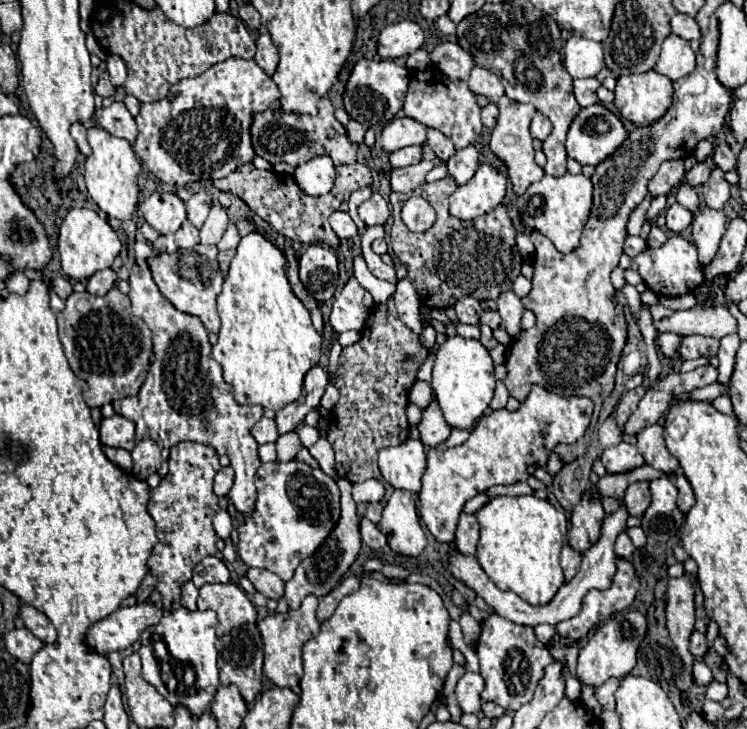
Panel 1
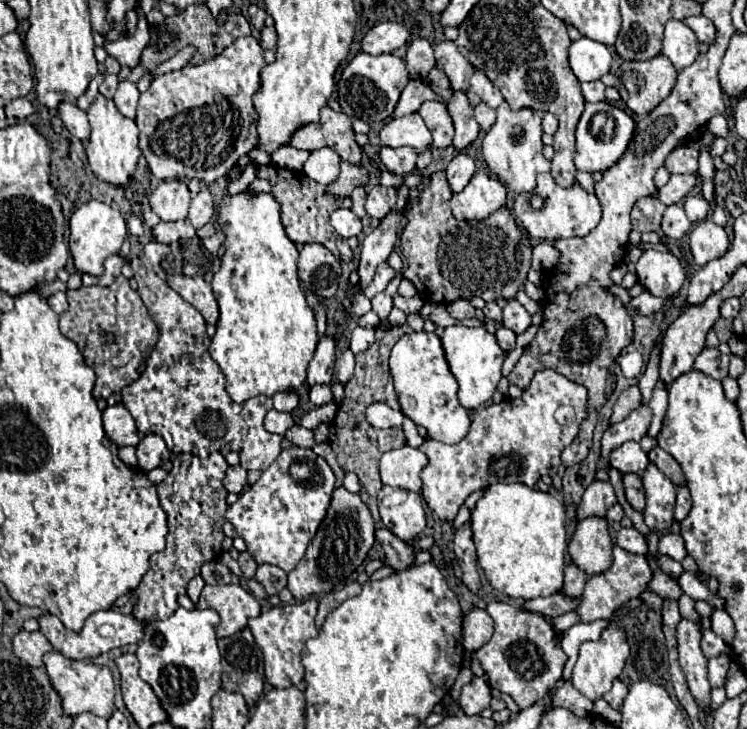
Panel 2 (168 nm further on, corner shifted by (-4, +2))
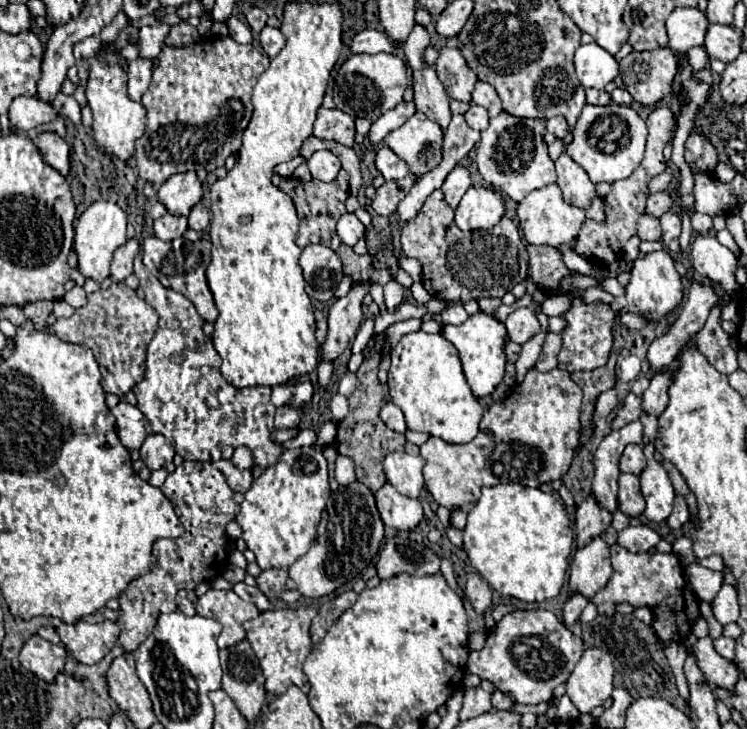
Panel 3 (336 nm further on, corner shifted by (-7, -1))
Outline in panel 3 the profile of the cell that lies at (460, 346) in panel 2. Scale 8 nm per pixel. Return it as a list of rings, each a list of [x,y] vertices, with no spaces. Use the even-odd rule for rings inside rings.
[[[479,311],[477,315],[471,315],[463,325],[445,325],[443,327],[443,335],[447,341],[451,341],[455,345],[455,349],[459,351],[459,359],[463,365],[463,373],[465,379],[473,391],[473,395],[477,399],[491,395],[495,391],[495,387],[503,381],[505,375],[505,343],[507,343],[507,331],[505,325],[499,323],[493,315],[487,315],[483,311]]]

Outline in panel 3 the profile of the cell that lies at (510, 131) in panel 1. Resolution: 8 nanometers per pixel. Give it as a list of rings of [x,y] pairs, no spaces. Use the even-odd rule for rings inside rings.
[[[505,111],[501,115],[493,117],[489,127],[481,133],[481,141],[477,143],[477,159],[475,161],[477,161],[477,167],[479,167],[479,173],[483,175],[483,179],[487,183],[491,183],[493,189],[509,195],[517,203],[523,201],[531,191],[541,189],[547,183],[553,183],[555,167],[547,155],[547,143],[543,141],[543,133],[545,133],[545,123],[541,119],[519,119]]]

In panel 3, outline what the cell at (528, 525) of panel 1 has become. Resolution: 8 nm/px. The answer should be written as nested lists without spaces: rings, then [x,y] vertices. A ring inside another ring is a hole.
[[[513,483],[483,487],[483,495],[469,511],[463,529],[463,549],[477,573],[497,593],[527,603],[541,603],[559,595],[569,567],[571,545],[573,529],[561,501],[541,489]]]

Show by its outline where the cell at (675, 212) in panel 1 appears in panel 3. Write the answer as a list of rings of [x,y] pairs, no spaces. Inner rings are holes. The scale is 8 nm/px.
[[[667,211],[661,217],[661,229],[663,229],[663,243],[667,251],[677,253],[679,251],[679,235],[681,235],[681,215],[675,211]]]

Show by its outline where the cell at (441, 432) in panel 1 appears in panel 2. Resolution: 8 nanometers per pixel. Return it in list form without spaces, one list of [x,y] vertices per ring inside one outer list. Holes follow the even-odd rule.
[[[422,330],[404,334],[392,348],[390,374],[400,410],[412,418],[416,426],[424,426],[430,438],[444,444],[456,444],[468,434],[470,414],[458,400],[458,384],[448,368],[444,348],[436,332]]]

